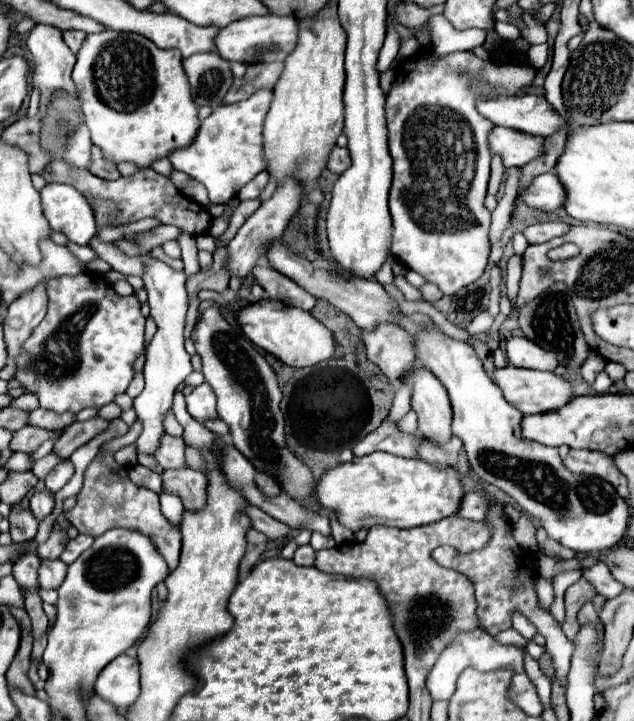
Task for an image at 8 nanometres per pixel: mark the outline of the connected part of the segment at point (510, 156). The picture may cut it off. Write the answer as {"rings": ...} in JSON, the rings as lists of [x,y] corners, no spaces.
{"rings":[[[494,126],[488,136],[488,144],[492,156],[500,156],[504,168],[512,168],[524,166],[528,160],[534,160],[534,156],[540,156],[544,138],[504,126]]]}

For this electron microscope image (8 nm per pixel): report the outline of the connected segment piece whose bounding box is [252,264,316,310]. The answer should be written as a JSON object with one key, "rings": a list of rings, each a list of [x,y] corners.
{"rings":[[[256,266],[254,276],[258,280],[258,284],[266,290],[266,294],[274,300],[280,300],[288,306],[296,306],[302,310],[312,310],[316,304],[316,298],[312,294],[308,294],[300,284],[296,284],[294,280],[290,280],[288,276],[276,272],[274,268],[268,266]]]}

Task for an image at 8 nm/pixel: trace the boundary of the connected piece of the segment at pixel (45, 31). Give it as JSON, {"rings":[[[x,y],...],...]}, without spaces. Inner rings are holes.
{"rings":[[[36,24],[32,28],[32,32],[28,34],[28,50],[32,52],[32,62],[34,62],[34,70],[32,70],[32,86],[38,88],[42,92],[40,98],[40,112],[46,110],[46,104],[50,100],[50,94],[56,90],[64,90],[64,92],[76,92],[76,86],[72,84],[72,68],[76,64],[76,56],[66,48],[64,40],[62,40],[62,32],[58,28],[52,28],[48,24]]]}

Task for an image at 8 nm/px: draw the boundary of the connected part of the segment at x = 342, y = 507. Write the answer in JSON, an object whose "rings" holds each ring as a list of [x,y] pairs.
{"rings":[[[376,452],[368,454],[362,458],[354,458],[352,462],[338,464],[336,468],[330,468],[320,476],[314,488],[316,502],[324,510],[332,510],[338,518],[338,522],[352,532],[356,530],[370,530],[374,526],[392,526],[392,528],[412,528],[412,526],[424,526],[432,524],[434,520],[452,516],[456,512],[456,504],[460,502],[462,496],[462,484],[456,476],[456,468],[450,470],[438,470],[432,464],[424,460],[410,460],[410,458],[400,458],[394,454],[386,452]]]}

